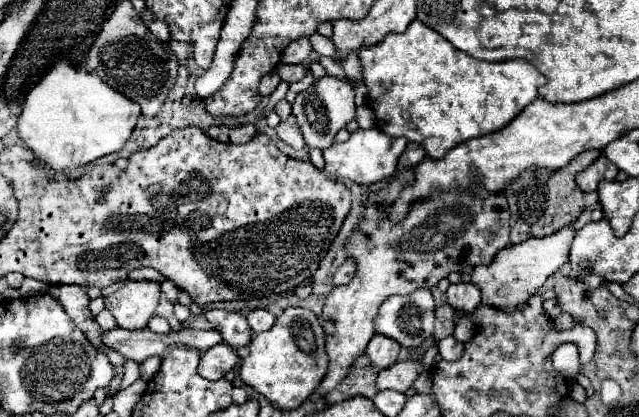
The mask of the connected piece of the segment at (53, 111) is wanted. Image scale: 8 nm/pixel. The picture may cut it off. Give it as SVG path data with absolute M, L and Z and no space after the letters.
M60 58L46 76L26 94L22 114L18 116L18 134L22 142L38 156L38 166L50 166L54 172L68 172L78 166L90 164L100 156L112 154L122 150L126 140L130 138L136 122L140 116L138 104L124 98L120 92L112 90L108 84L104 84L98 76L78 70L70 64L70 60Z

